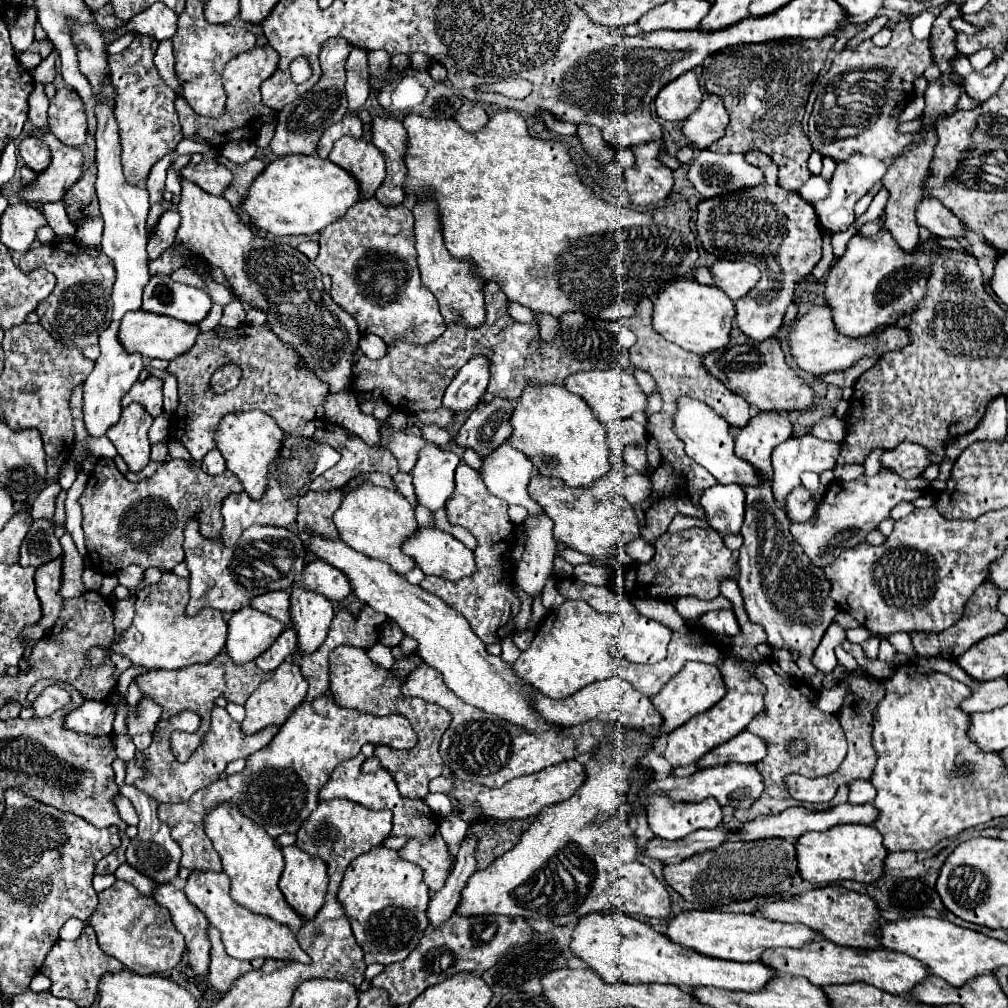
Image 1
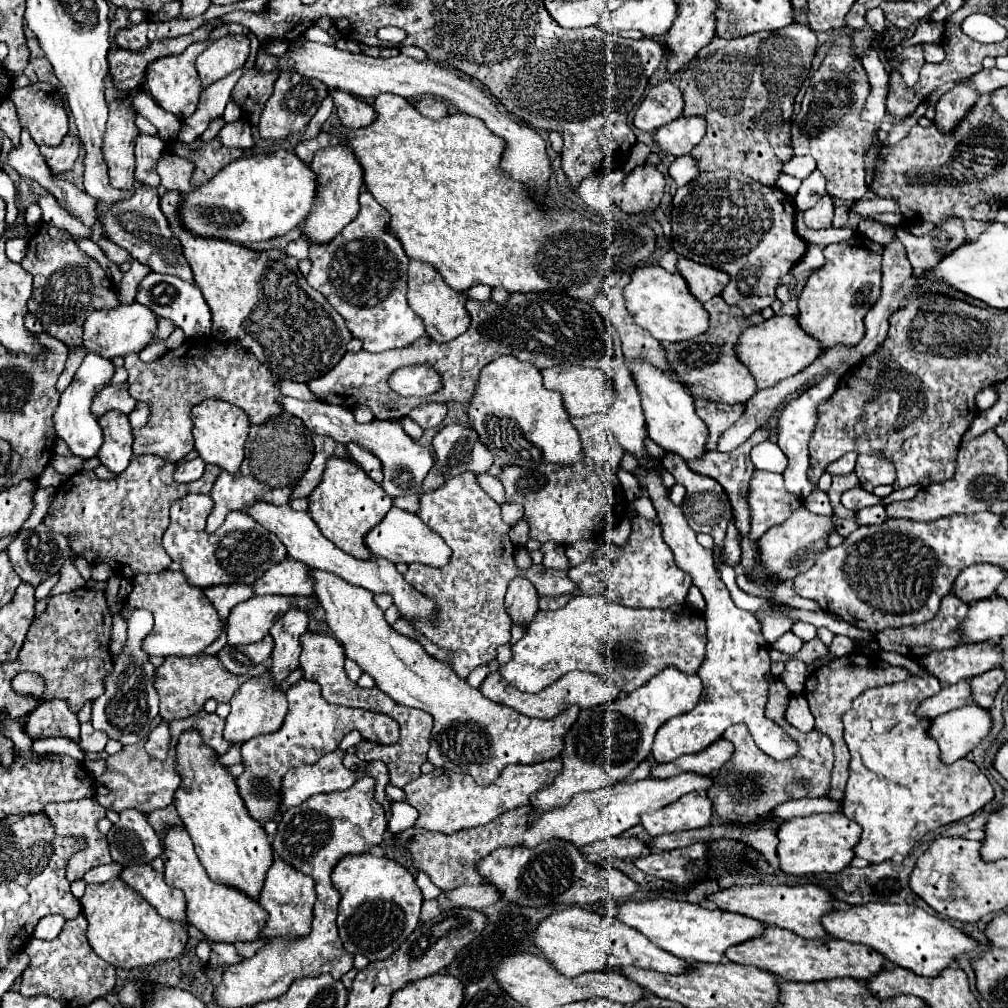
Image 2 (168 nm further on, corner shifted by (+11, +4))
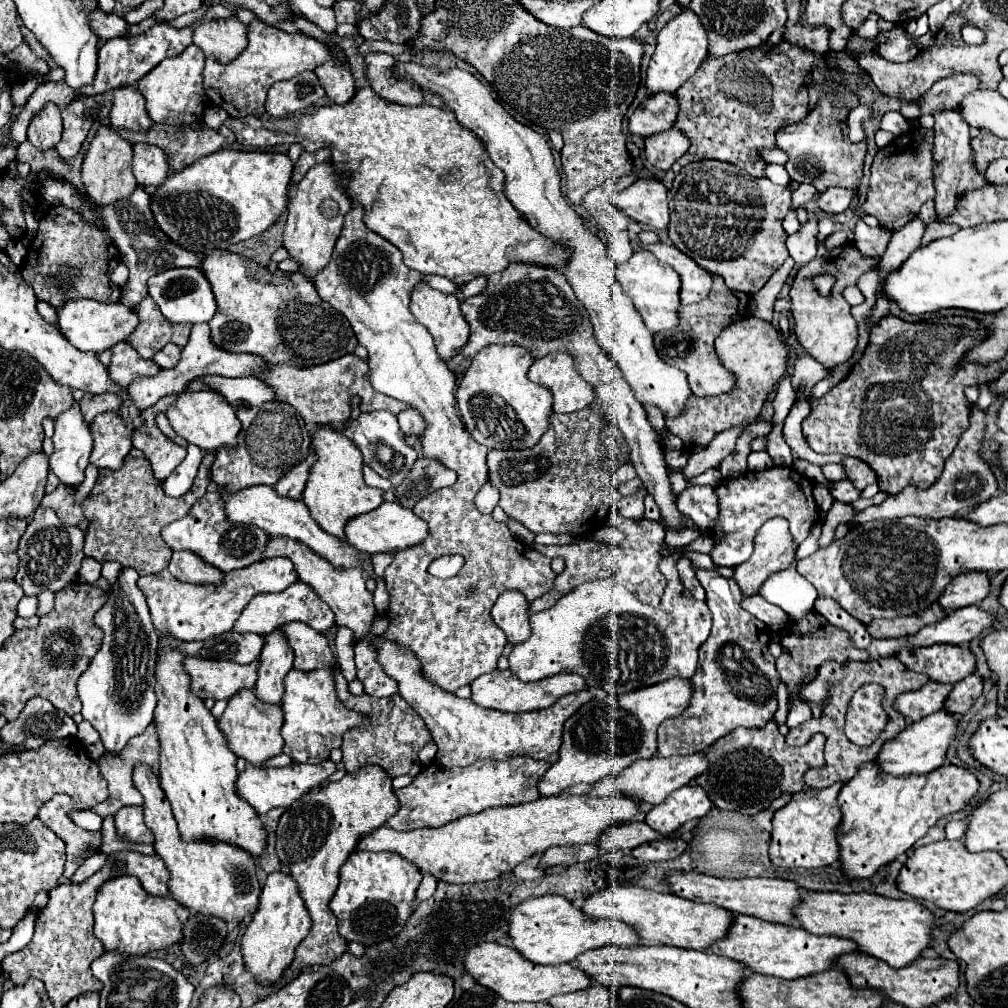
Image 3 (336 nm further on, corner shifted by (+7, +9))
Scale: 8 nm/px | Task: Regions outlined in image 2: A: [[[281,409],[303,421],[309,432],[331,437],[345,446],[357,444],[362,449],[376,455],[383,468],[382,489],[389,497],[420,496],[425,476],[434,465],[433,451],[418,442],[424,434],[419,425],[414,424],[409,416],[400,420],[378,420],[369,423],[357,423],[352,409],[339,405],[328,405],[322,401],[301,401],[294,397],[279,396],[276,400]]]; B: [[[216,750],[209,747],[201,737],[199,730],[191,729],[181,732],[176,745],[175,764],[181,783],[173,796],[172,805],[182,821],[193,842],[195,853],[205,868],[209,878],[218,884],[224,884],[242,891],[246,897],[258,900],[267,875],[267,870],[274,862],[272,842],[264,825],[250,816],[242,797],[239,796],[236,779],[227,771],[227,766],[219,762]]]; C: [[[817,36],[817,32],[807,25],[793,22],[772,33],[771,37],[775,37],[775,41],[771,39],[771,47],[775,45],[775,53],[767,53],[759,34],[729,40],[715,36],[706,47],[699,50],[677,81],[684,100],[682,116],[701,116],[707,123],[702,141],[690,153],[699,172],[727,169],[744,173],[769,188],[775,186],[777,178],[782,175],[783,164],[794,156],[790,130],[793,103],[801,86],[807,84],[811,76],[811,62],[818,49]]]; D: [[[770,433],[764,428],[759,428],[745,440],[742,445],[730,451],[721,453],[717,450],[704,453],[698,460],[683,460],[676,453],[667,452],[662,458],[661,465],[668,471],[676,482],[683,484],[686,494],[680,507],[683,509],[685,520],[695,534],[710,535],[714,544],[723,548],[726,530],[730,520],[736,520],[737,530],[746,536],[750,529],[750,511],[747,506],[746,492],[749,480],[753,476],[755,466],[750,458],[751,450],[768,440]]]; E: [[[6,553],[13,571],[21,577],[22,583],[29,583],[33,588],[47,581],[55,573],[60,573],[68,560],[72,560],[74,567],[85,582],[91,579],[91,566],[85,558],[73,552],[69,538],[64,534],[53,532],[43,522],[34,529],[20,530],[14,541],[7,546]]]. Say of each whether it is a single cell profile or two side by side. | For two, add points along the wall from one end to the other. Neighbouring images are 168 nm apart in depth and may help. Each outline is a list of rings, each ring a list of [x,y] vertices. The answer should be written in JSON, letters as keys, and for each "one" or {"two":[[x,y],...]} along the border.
{"A":{"two":[[400,420],[402,428],[417,442]]},"B":"one","C":"one","D":{"two":[[686,460],[692,469],[718,482],[731,505],[733,518]]},"E":"one"}

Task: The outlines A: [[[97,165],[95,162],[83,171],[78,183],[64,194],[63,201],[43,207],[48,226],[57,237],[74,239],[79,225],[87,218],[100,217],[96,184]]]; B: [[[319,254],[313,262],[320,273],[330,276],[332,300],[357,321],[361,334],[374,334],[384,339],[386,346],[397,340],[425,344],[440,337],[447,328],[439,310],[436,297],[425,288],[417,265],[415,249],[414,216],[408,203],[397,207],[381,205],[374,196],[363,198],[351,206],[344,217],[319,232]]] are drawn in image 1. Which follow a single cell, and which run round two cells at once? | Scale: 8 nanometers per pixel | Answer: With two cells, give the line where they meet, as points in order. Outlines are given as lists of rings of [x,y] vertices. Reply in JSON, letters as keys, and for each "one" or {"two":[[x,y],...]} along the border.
{"A":{"two":[[63,201],[65,213],[76,228]]},"B":"one"}

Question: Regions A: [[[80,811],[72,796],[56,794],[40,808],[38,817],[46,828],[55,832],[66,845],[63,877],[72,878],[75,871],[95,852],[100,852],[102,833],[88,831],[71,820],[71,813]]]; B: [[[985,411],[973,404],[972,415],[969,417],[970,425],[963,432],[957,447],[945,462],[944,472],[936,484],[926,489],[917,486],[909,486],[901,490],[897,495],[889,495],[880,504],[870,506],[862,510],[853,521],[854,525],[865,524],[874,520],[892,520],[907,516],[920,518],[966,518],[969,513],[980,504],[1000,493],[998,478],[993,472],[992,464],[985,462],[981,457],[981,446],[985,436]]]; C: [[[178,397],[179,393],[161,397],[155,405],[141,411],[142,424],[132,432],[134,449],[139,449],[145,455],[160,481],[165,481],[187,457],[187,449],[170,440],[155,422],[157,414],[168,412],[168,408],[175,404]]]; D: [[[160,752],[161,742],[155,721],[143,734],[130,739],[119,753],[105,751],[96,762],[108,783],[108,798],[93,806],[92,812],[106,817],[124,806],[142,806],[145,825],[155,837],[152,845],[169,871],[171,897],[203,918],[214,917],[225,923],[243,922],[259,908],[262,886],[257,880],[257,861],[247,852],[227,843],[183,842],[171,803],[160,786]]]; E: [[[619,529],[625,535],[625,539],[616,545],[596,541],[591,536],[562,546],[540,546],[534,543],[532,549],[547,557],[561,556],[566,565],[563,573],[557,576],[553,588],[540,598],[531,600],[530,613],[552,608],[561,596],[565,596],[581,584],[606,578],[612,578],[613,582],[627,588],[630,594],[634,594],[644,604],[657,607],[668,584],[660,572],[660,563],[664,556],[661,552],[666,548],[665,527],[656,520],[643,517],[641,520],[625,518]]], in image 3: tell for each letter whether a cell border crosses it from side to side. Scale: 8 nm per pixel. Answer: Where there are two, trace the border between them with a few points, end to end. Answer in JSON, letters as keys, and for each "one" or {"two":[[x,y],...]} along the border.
{"A":"one","B":"one","C":"one","D":{"two":[[157,775],[147,764],[139,764],[133,771],[133,785],[143,796],[143,806]]},"E":"one"}

